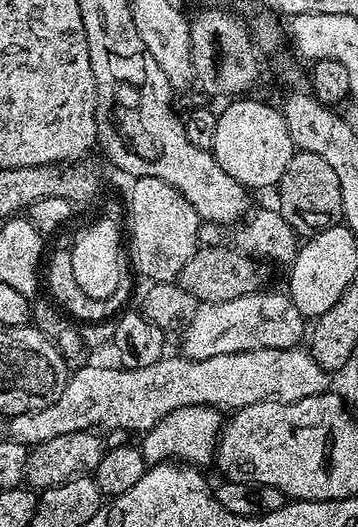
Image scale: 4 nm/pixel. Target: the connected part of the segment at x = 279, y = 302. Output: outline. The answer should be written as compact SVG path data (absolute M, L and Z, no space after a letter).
M260 290L253 296L233 298L233 302L200 303L193 322L182 333L182 355L189 360L217 358L217 354L237 354L249 350L293 348L303 336L305 317L291 297L282 292Z

